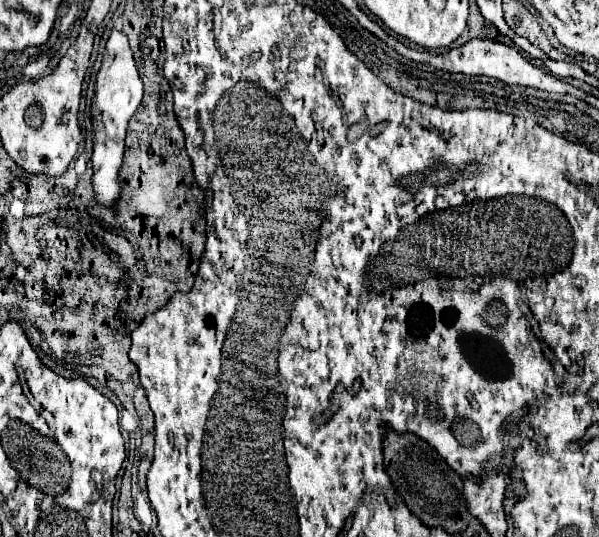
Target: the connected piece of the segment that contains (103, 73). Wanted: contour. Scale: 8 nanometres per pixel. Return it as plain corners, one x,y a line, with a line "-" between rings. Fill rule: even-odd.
113,29
106,42
102,64
96,75
95,95
91,106
91,122
93,122
93,190
95,200
101,206
113,208
121,198
121,182
119,170
125,154
125,138
129,118
137,112
143,98
143,80
133,60
133,52
127,36

